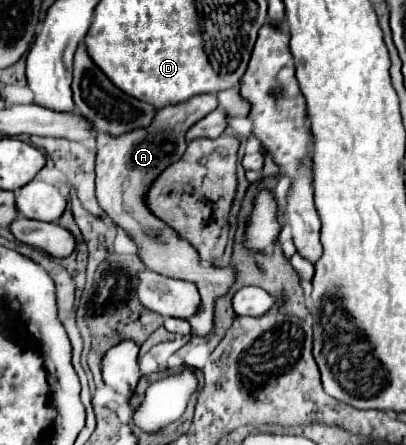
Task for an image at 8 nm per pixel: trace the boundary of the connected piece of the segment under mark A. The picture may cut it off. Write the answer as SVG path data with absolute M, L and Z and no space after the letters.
M196 95L184 103L156 109L156 115L148 127L140 127L136 131L128 131L128 135L118 137L108 133L100 133L96 137L96 197L100 207L118 227L126 229L136 239L136 243L140 245L140 257L148 269L162 273L166 277L190 281L198 287L202 297L202 309L196 317L190 319L192 335L198 337L206 337L212 331L214 299L230 289L230 285L234 283L234 271L230 267L202 267L196 249L188 241L178 237L174 229L170 229L166 223L162 223L148 211L144 203L144 193L160 171L164 171L168 165L172 165L184 155L186 131L216 107L216 95Z

